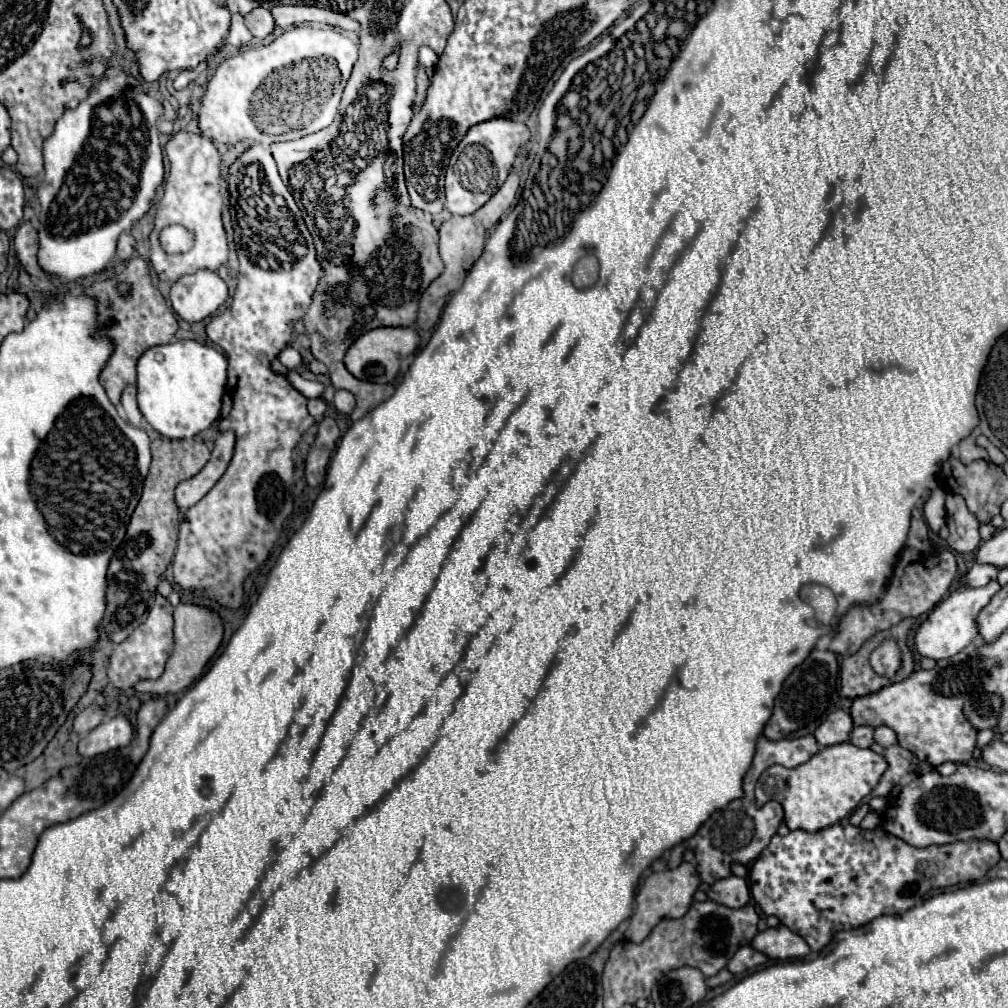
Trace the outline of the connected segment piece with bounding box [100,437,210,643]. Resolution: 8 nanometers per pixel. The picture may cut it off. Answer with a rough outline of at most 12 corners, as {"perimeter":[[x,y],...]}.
{"perimeter":[[152,441],[152,465],[106,575],[100,631],[146,621],[176,549],[174,487],[208,463],[202,441]]}

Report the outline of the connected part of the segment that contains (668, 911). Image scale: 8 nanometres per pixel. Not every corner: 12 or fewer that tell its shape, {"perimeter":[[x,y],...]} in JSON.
{"perimeter":[[692,863],[648,875],[626,939],[642,943],[660,919],[682,917],[700,877]]}

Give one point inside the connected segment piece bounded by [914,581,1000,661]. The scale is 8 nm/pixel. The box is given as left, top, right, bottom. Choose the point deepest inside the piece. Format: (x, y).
(951, 625)

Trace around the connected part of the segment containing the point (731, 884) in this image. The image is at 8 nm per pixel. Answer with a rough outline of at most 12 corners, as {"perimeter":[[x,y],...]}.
{"perimeter":[[736,875],[716,881],[708,899],[744,907],[748,883]]}

